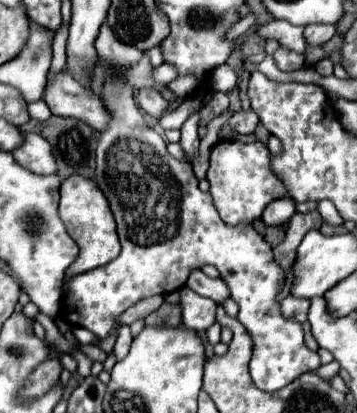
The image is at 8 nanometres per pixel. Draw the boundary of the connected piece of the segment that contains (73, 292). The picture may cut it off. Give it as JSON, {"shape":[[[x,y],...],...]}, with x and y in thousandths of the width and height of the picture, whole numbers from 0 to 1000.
{"shape":[[[297,58],[280,68],[269,121],[280,150],[325,174],[280,213],[280,237],[308,291],[280,320],[269,358],[269,446],[303,479],[342,610],[297,644],[185,683],[174,765],[202,789],[252,799],[269,818],[303,818],[314,799],[331,794],[331,765],[347,751],[415,717],[476,712],[510,697],[538,649],[594,639],[611,649],[622,678],[644,697],[644,717],[672,741],[667,775],[711,823],[711,857],[700,872],[711,930],[728,944],[773,949],[840,906],[885,896],[896,867],[852,833],[846,785],[796,770],[784,731],[773,726],[796,697],[801,663],[768,634],[756,591],[706,552],[706,542],[667,542],[661,552],[627,542],[599,504],[594,475],[555,455],[538,402],[482,383],[454,329],[409,305],[381,257],[375,218],[342,189],[347,169],[387,155],[398,126],[336,102]]]}

